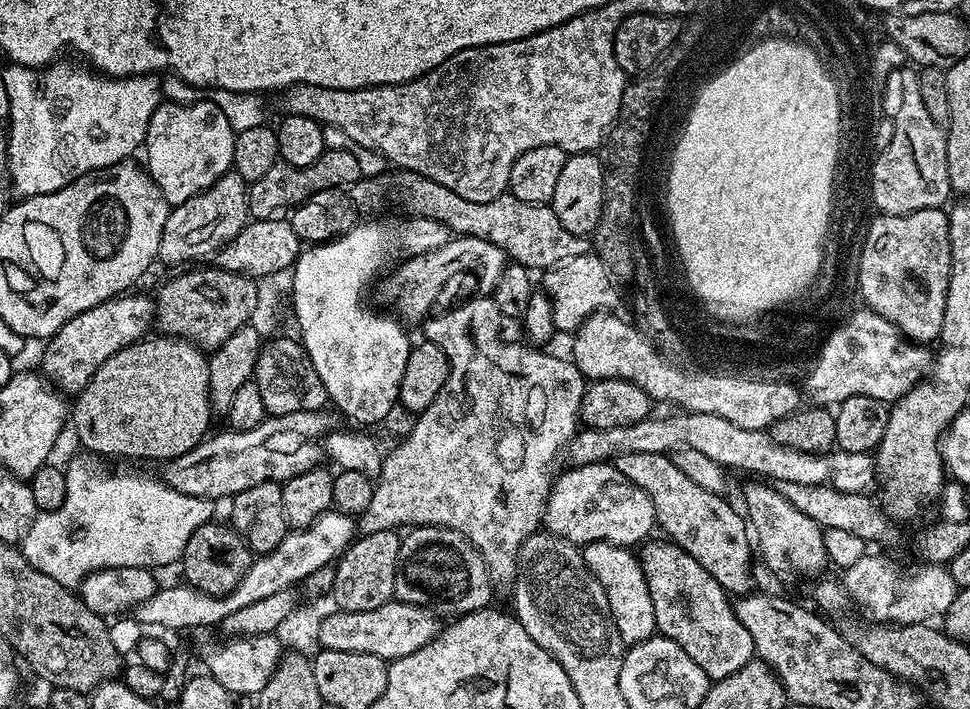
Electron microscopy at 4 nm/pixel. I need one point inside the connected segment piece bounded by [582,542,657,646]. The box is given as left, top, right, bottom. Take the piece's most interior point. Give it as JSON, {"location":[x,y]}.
{"location":[618,569]}

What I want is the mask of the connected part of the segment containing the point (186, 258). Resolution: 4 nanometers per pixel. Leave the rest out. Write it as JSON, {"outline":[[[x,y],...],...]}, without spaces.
{"outline":[[[229,170],[221,180],[216,180],[206,189],[200,192],[194,198],[190,198],[186,202],[175,205],[169,211],[166,218],[166,226],[162,230],[162,242],[160,243],[159,263],[164,264],[184,264],[180,266],[188,266],[199,256],[211,257],[220,251],[223,244],[228,244],[236,239],[236,235],[244,229],[245,224],[249,223],[248,214],[248,184],[235,170]]]}

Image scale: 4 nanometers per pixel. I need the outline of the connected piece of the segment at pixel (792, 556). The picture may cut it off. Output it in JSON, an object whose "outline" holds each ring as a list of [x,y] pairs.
{"outline":[[[748,482],[744,488],[744,508],[751,535],[754,537],[758,556],[772,572],[780,576],[796,576],[801,572],[804,576],[816,578],[824,567],[829,567],[826,546],[823,545],[825,529],[816,524],[802,510],[790,506],[779,490],[768,482]]]}

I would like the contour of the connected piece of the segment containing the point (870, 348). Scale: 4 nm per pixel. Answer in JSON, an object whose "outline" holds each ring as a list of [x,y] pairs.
{"outline":[[[863,311],[851,317],[852,325],[841,323],[823,337],[824,345],[804,380],[804,386],[802,384],[807,399],[809,396],[813,405],[838,406],[851,396],[869,396],[895,402],[927,377],[933,353],[928,353],[929,349],[923,344],[909,342],[877,312]]]}

